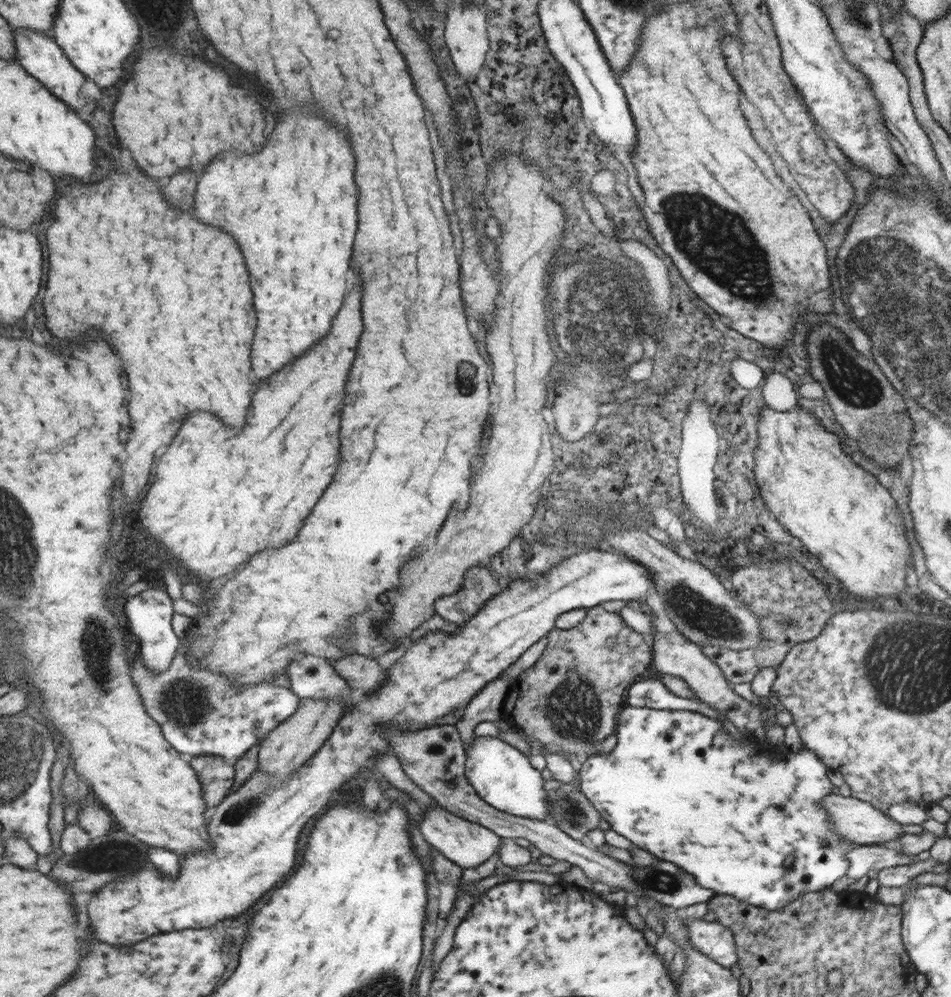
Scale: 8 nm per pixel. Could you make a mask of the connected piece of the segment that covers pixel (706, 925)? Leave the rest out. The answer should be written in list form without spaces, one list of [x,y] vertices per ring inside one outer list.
[[[684,919],[684,922],[696,950],[703,951],[708,958],[728,969],[738,963],[738,947],[731,928],[703,919]]]

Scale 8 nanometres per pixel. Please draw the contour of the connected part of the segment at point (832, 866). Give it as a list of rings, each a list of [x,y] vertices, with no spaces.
[[[638,706],[624,707],[619,714],[619,728],[616,746],[608,754],[592,754],[582,760],[579,772],[580,790],[591,800],[592,804],[604,816],[618,834],[624,836],[633,846],[655,855],[659,860],[679,866],[684,872],[691,874],[700,886],[713,890],[718,895],[730,895],[739,901],[747,902],[755,907],[762,907],[769,911],[786,908],[792,901],[798,900],[803,894],[828,889],[850,869],[851,860],[848,852],[854,847],[850,841],[840,838],[832,827],[832,816],[828,815],[823,801],[830,796],[834,785],[826,776],[826,763],[818,757],[815,751],[806,749],[788,754],[786,760],[774,760],[768,754],[760,754],[754,750],[752,744],[740,744],[726,732],[716,718],[700,714],[692,710],[656,710],[640,708]]]

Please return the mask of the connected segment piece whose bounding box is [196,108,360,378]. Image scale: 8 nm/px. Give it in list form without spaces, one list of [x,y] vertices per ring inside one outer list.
[[[306,108],[296,110],[292,116],[284,118],[270,138],[268,146],[264,152],[258,156],[240,156],[240,154],[224,154],[224,158],[218,158],[212,166],[208,167],[198,190],[198,206],[196,214],[204,218],[204,222],[212,222],[212,226],[220,226],[222,230],[228,230],[230,234],[236,234],[240,246],[244,246],[244,254],[248,254],[248,266],[252,266],[252,286],[256,286],[256,306],[260,310],[260,334],[256,334],[256,374],[260,378],[270,378],[276,372],[280,372],[284,366],[288,366],[292,360],[304,356],[314,344],[318,344],[322,338],[326,338],[334,326],[336,316],[340,314],[340,308],[344,306],[344,298],[350,286],[350,272],[352,272],[352,258],[354,258],[354,244],[358,240],[358,200],[360,200],[360,190],[356,184],[356,170],[358,170],[358,160],[354,156],[354,146],[348,140],[348,136],[340,130],[334,128],[328,120],[322,120],[308,112]]]

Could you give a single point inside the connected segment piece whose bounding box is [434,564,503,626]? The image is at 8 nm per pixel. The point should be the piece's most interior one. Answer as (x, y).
(480, 585)

